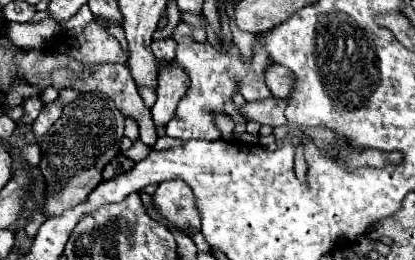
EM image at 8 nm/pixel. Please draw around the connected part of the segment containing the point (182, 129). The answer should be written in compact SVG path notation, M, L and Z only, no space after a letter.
M177 32L173 34L173 40L177 42L175 62L179 66L183 66L185 72L189 74L191 88L187 90L187 94L177 104L175 116L169 120L167 136L181 138L181 140L219 140L221 130L215 124L215 116L227 114L223 110L223 104L231 96L241 92L247 102L271 98L271 90L267 88L267 84L263 84L263 68L267 68L267 64L273 64L273 60L271 60L271 56L267 56L267 50L263 48L263 36L265 34L259 34L255 38L253 56L249 60L245 60L239 54L239 48L233 44L233 40L225 48L221 34L217 36L219 46L211 46L209 42L197 42L191 36L179 36Z

